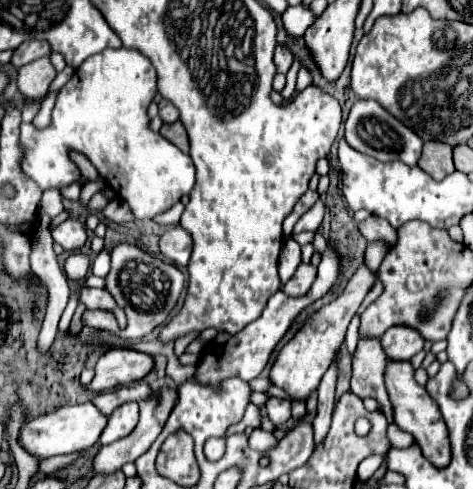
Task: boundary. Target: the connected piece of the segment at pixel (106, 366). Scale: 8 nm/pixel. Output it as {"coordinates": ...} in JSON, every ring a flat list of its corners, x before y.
{"coordinates":[[112,348,104,352,96,364,96,374,90,384,84,386,88,392,104,392,122,384,140,380,152,370,152,358,134,350]]}

